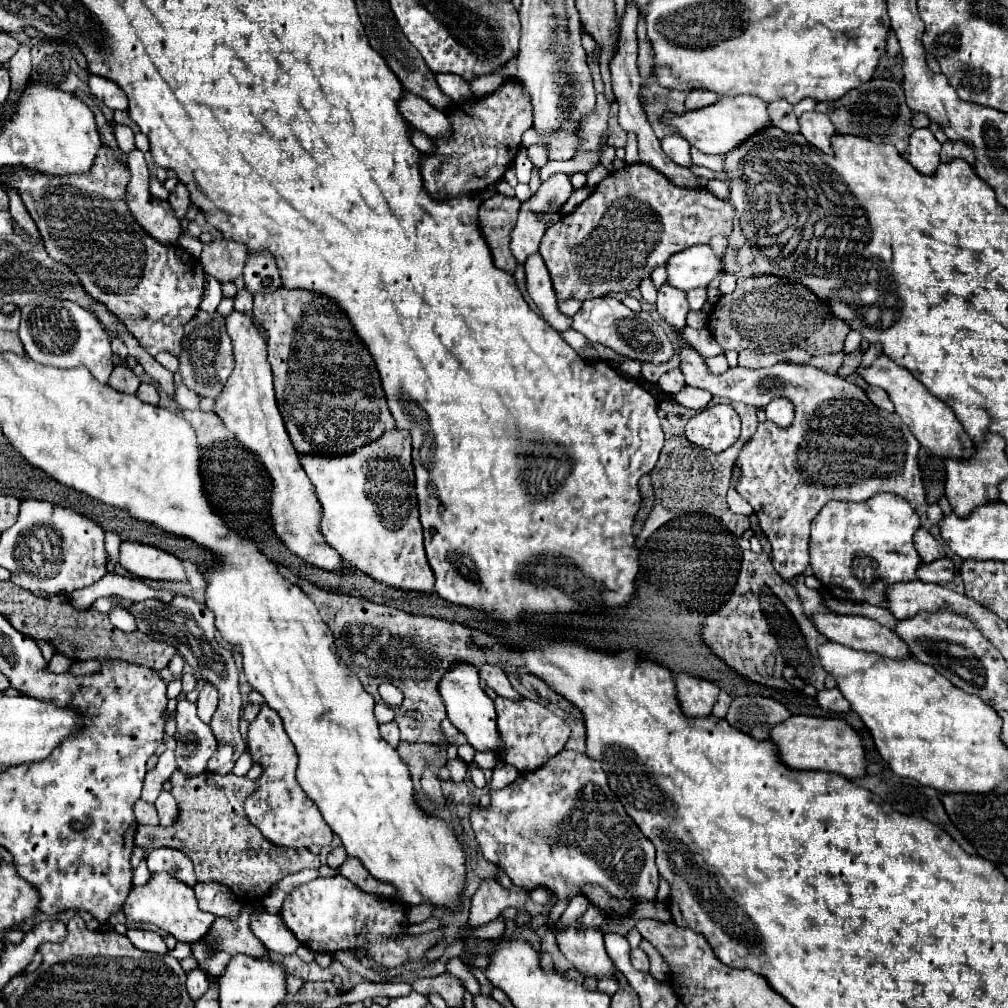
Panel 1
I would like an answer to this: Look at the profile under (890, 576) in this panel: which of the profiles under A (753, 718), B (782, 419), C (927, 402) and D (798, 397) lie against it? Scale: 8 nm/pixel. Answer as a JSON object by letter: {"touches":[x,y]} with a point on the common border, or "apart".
{"A":"apart","B":"apart","C":"apart","D":{"touches":[852,501]}}

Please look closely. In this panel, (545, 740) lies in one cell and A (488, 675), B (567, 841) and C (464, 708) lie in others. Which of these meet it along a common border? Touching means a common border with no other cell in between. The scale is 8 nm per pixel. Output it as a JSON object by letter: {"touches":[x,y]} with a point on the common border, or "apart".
{"A":{"touches":[509,699]},"B":{"touches":[544,763]},"C":{"touches":[496,726]}}

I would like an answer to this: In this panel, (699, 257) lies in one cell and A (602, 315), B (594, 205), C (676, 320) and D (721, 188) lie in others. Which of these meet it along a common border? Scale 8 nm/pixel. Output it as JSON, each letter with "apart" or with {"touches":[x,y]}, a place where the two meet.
{"A":"apart","B":{"touches":[685,248]},"C":{"touches":[676,287]},"D":"apart"}

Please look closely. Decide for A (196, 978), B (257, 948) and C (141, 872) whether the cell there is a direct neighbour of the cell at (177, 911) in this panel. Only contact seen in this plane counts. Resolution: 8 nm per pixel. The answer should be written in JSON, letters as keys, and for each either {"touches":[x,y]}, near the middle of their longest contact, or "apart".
{"A":"apart","B":{"touches":[207,933]},"C":{"touches":[145,884]}}

